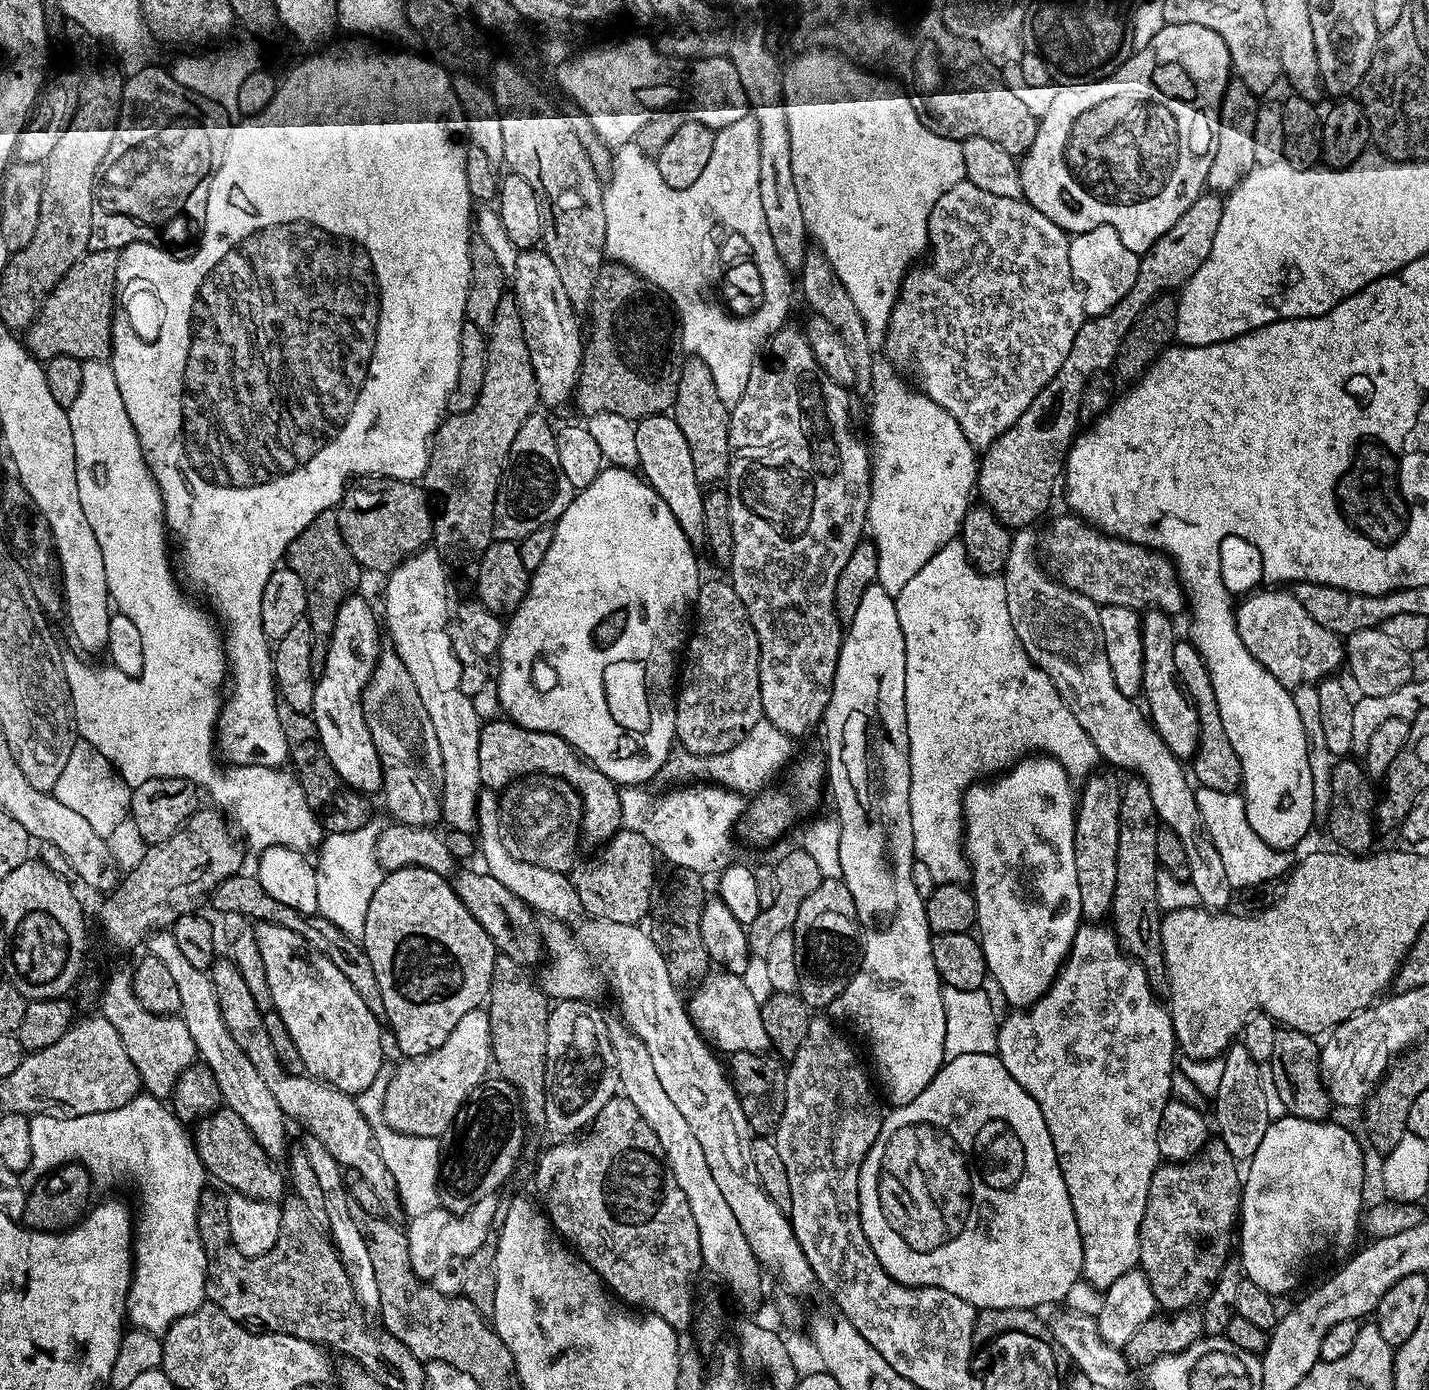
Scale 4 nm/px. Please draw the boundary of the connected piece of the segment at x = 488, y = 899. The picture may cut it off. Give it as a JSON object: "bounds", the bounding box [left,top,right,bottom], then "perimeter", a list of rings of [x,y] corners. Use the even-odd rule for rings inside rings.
{"bounds":[454,870,540,966],"perimeter":[[[486,870],[480,872],[455,873],[454,887],[458,898],[470,910],[470,914],[490,934],[490,938],[496,943],[501,953],[508,955],[525,966],[539,965],[540,960],[540,928],[536,925],[537,913],[529,908],[528,903],[520,896],[514,894],[514,890],[506,890],[498,878],[494,878]]]}

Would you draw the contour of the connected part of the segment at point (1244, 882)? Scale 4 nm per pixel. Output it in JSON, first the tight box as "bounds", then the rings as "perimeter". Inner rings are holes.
{"bounds":[1195,787,1293,889],"perimeter":[[[1197,787],[1195,793],[1202,827],[1214,842],[1218,854],[1222,854],[1222,866],[1226,866],[1226,878],[1230,878],[1233,889],[1252,888],[1255,884],[1276,880],[1293,867],[1291,851],[1271,848],[1254,832],[1246,816],[1243,795],[1239,791],[1223,792]]]}

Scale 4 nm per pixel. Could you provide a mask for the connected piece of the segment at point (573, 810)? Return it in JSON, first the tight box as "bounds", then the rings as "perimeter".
{"bounds":[499,774,584,874],"perimeter":[[[533,774],[521,776],[509,783],[503,789],[499,797],[500,810],[503,819],[512,827],[516,840],[520,843],[519,855],[525,860],[538,866],[546,866],[546,870],[554,870],[565,874],[571,873],[577,867],[576,860],[576,839],[579,841],[582,836],[582,825],[584,823],[584,799],[562,778],[553,776],[541,776]]]}

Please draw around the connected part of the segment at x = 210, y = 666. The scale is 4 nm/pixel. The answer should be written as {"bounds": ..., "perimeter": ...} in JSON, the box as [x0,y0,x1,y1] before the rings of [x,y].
{"bounds":[64,360,326,854],"perimeter":[[[85,360],[81,370],[81,389],[73,404],[67,408],[70,434],[74,434],[78,502],[82,502],[90,530],[94,530],[94,538],[98,538],[98,547],[102,549],[111,603],[120,614],[138,626],[142,637],[143,663],[140,676],[134,678],[121,673],[111,664],[90,664],[75,651],[65,651],[64,669],[70,686],[75,731],[79,739],[94,746],[102,758],[116,767],[120,779],[125,780],[131,789],[142,786],[142,782],[150,782],[150,778],[186,778],[194,782],[233,825],[236,823],[240,827],[241,834],[248,836],[253,853],[265,852],[270,846],[279,844],[305,854],[311,853],[311,848],[312,851],[319,849],[326,833],[307,805],[306,794],[291,771],[259,768],[253,764],[224,768],[216,765],[216,724],[222,707],[220,687],[223,684],[225,687],[230,672],[224,637],[217,621],[176,589],[172,564],[168,561],[168,544],[164,541],[166,525],[162,494],[142,454],[134,422],[130,422],[130,414],[126,414],[122,390],[118,390],[118,378],[114,378],[111,363],[108,360]]]}

